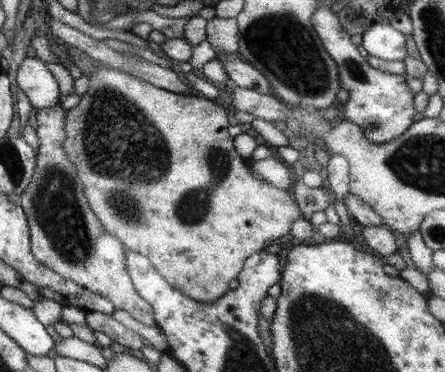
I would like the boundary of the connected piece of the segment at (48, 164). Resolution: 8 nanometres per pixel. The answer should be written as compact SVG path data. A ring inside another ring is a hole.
M60 103L54 107L48 107L48 109L37 110L35 115L38 126L35 130L38 147L35 150L34 173L30 177L26 189L18 197L19 207L26 216L31 254L36 261L40 262L40 265L44 265L60 277L73 281L76 285L82 286L92 293L101 295L113 305L115 310L126 311L136 321L152 327L155 325L152 308L138 296L132 286L130 276L126 272L126 264L124 264L123 245L116 237L104 231L97 217L89 209L87 199L84 197L83 185L76 175L76 167L68 161L68 157L62 149L65 137L63 133L64 116L66 116L66 110Z

